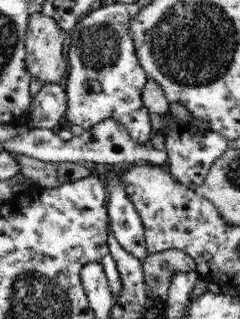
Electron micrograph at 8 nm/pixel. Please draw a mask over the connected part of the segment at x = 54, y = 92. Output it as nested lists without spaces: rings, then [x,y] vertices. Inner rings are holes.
[[[47,82],[32,100],[29,112],[29,128],[52,129],[63,125],[63,114],[67,110],[67,95],[59,83]]]

